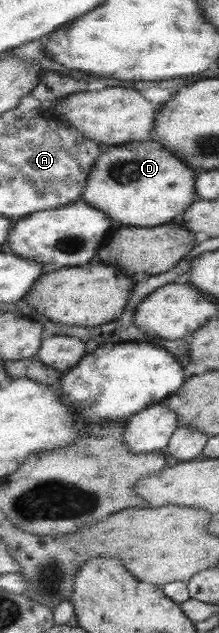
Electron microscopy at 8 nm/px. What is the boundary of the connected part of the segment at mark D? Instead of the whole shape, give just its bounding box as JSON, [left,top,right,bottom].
[81,139,197,227]

